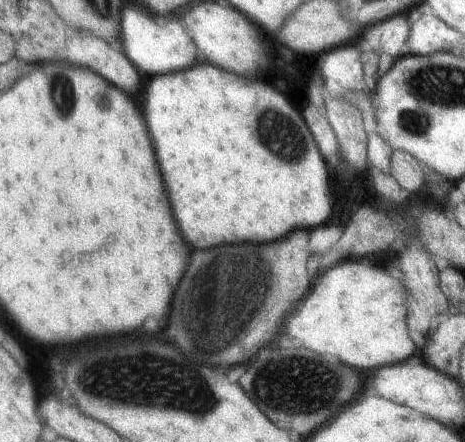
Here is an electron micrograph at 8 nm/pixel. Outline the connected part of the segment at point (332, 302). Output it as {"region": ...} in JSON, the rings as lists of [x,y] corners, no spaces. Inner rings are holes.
{"region":[[[366,258],[356,262],[346,260],[342,266],[320,272],[312,286],[314,290],[310,290],[306,298],[300,300],[298,310],[282,324],[282,332],[294,340],[300,340],[302,348],[322,356],[338,358],[340,362],[358,370],[370,370],[386,364],[402,364],[414,354],[414,348],[420,346],[408,332],[408,290],[396,272],[374,266]]]}

